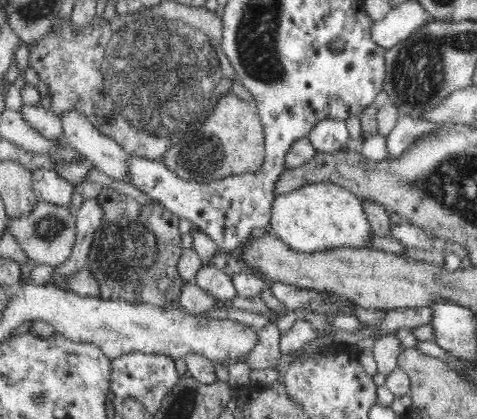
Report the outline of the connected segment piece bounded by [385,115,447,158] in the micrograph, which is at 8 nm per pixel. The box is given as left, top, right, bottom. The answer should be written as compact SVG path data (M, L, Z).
M406 115L400 116L393 131L385 136L388 154L385 158L400 156L418 137L437 133L445 125L444 122L432 122L425 118L414 120Z

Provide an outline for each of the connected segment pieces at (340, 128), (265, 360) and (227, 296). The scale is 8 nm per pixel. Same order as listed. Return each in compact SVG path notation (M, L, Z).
M324 119L317 122L307 134L316 152L337 152L343 150L350 140L350 132L342 119Z
M269 321L258 333L258 342L254 344L252 353L245 358L249 368L264 369L276 366L278 360L284 355L280 352L279 343L280 330L275 322Z
M213 264L202 265L194 278L194 283L220 302L228 303L237 295L231 276Z

